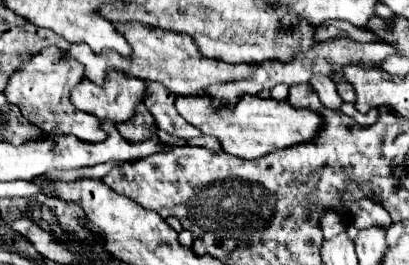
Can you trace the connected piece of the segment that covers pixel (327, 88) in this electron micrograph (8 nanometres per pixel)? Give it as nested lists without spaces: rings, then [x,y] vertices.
[[[314,76],[312,78],[312,88],[316,90],[320,102],[324,102],[326,108],[340,110],[340,106],[344,104],[344,100],[336,92],[336,84],[332,82],[332,78],[328,78],[328,76]]]

